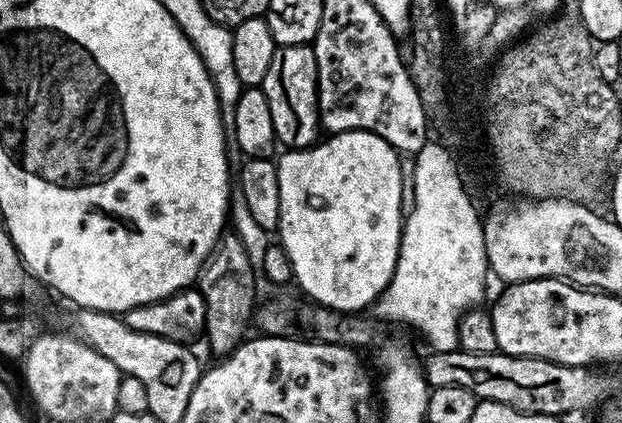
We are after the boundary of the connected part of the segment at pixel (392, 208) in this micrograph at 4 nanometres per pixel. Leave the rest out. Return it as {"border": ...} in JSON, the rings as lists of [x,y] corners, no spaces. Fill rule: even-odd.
{"border":[[[343,131],[311,147],[288,149],[283,154],[275,160],[282,197],[278,243],[290,257],[295,286],[300,286],[311,302],[332,311],[360,313],[363,307],[371,308],[386,289],[400,252],[404,189],[401,156],[372,131]]]}

